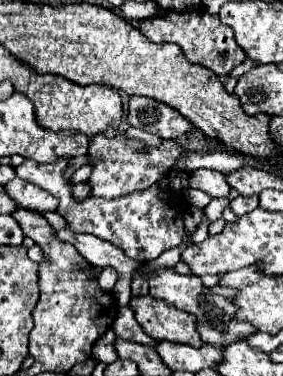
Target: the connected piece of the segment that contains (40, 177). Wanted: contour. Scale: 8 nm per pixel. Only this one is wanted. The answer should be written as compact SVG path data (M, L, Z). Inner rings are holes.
M60 157L54 163L36 163L26 159L22 165L16 167L16 173L18 177L42 187L44 191L52 193L58 199L56 213L64 217L64 221L72 231L104 237L112 245L120 247L130 259L158 257L166 249L192 243L192 237L188 235L184 225L184 213L188 209L188 203L182 203L180 197L170 189L170 185L162 187L160 183L154 183L148 189L132 191L130 195L116 199L90 195L78 201L72 195L72 179L64 175L66 169L70 167L70 161L72 157Z

